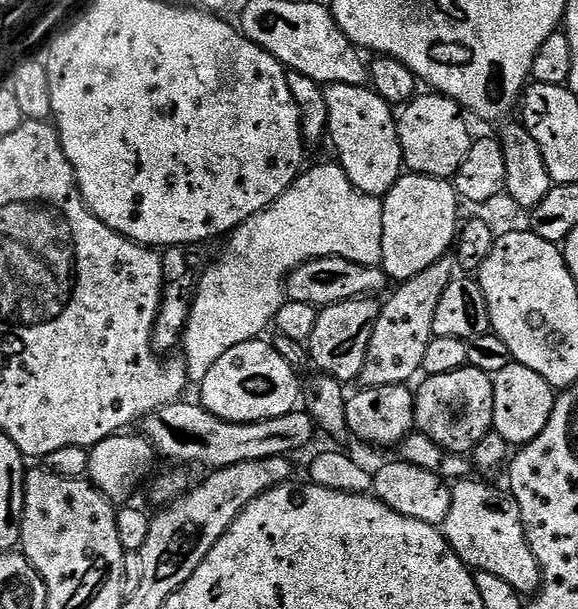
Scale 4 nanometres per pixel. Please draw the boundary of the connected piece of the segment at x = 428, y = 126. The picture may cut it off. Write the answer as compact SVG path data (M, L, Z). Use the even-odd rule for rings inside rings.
M426 94L416 96L410 104L398 113L397 123L399 125L399 141L403 151L403 163L408 173L445 180L454 177L456 170L461 166L461 162L465 162L465 154L469 154L473 135L471 136L471 128L467 125L466 118L468 119L468 117L465 115L464 109L460 108L455 100L438 94L427 95L431 96L426 96Z

